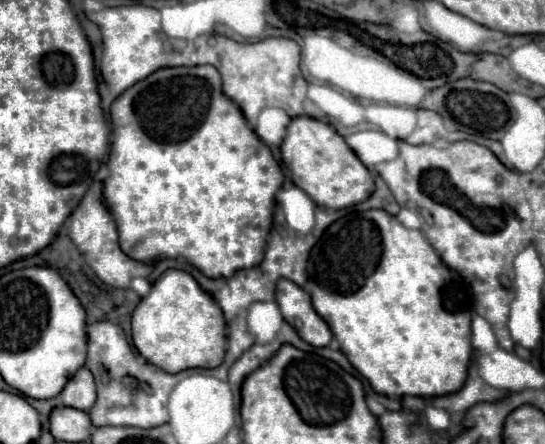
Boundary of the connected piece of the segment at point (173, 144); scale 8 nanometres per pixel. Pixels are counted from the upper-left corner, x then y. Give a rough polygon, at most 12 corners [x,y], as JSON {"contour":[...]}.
{"contour":[[214,66],[110,108],[102,202],[142,264],[262,262],[284,176]]}

